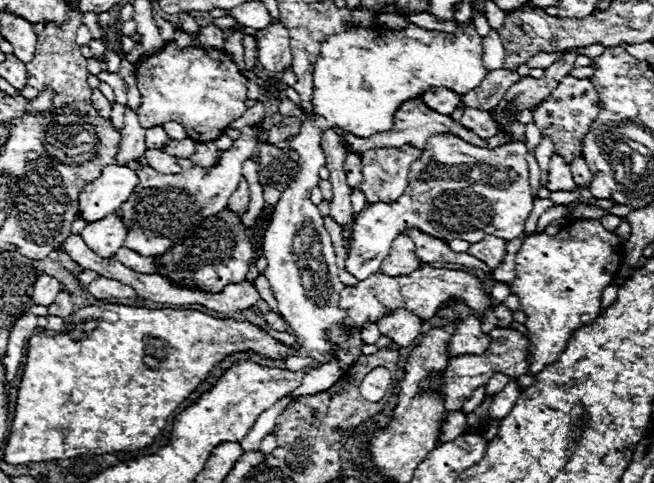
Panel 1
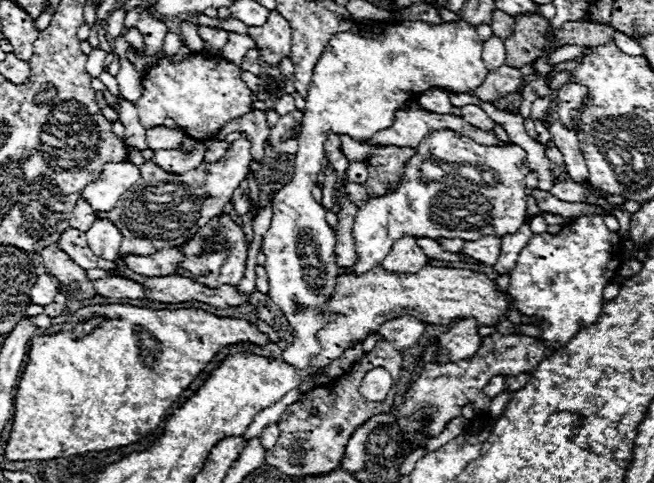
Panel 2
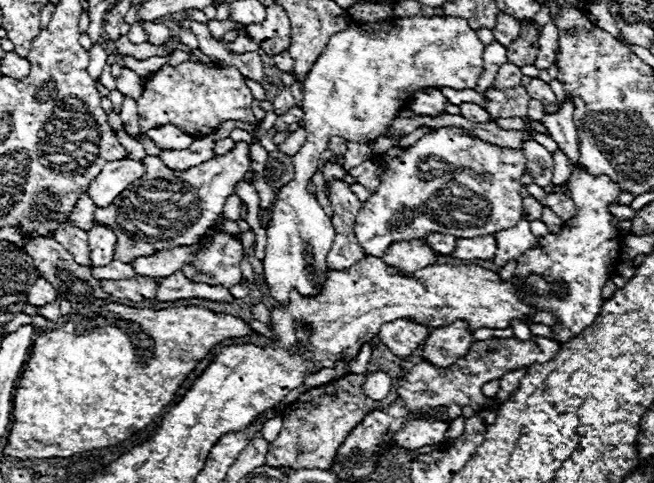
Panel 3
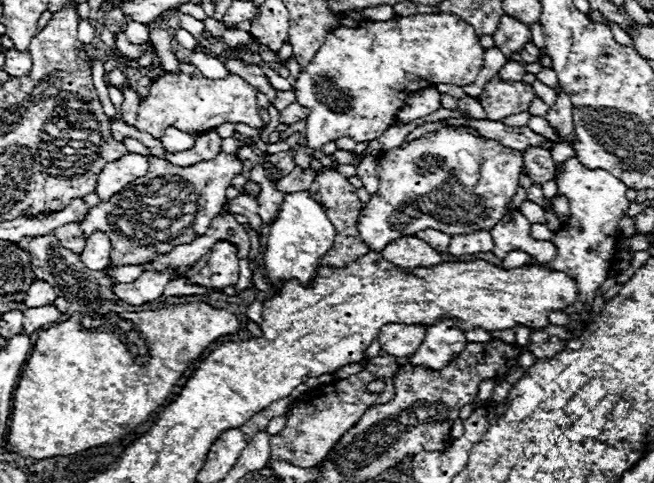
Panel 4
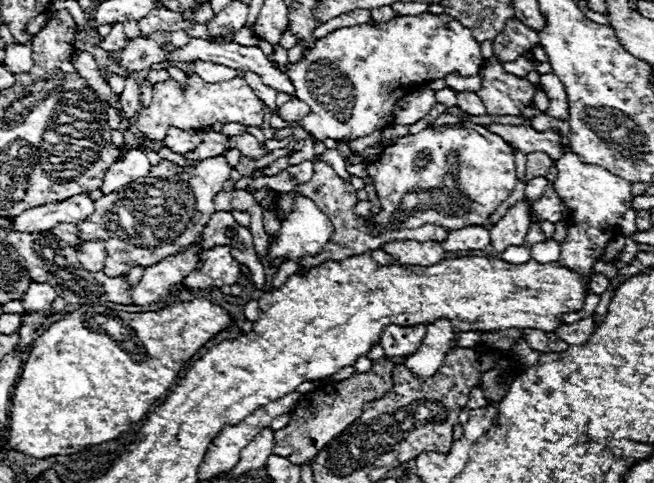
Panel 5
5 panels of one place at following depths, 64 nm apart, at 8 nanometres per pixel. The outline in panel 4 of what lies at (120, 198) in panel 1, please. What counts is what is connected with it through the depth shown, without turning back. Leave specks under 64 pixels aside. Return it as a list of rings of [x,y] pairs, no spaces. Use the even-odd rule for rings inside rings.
[[[126,154],[116,162],[108,162],[98,176],[96,194],[100,200],[110,200],[114,194],[126,188],[126,184],[134,182],[140,176],[146,176],[148,160],[140,154]]]

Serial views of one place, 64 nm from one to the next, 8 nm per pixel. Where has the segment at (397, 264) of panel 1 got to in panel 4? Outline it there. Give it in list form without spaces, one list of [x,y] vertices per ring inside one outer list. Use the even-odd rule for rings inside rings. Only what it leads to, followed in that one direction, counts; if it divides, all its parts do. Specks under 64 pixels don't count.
[[[400,238],[398,242],[390,242],[384,250],[382,256],[406,270],[412,268],[428,268],[440,262],[440,252],[436,252],[430,244],[418,238]]]

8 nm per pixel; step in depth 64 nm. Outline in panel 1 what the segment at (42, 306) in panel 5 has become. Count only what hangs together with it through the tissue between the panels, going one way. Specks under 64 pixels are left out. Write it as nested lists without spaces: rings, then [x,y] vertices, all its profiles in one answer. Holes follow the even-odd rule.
[[[40,274],[34,282],[32,302],[40,304],[40,306],[50,306],[56,300],[58,292],[62,292],[62,284],[48,274]]]

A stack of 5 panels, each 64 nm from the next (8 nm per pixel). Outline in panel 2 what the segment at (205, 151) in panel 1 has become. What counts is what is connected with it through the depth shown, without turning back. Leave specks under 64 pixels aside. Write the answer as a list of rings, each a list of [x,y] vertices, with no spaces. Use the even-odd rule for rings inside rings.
[[[210,140],[210,146],[206,146],[206,154],[204,154],[204,162],[218,162],[218,158],[222,158],[226,154],[226,150],[230,148],[230,144],[226,142],[218,142],[218,140]]]

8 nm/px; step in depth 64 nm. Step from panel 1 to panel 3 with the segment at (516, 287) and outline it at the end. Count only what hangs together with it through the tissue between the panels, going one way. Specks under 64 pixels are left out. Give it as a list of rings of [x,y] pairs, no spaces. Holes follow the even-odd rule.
[[[574,170],[568,178],[568,184],[570,198],[576,204],[576,216],[570,218],[566,222],[568,228],[562,228],[558,234],[538,238],[540,246],[536,246],[534,250],[526,250],[526,254],[518,258],[518,268],[514,270],[514,282],[518,284],[522,282],[522,278],[538,274],[546,278],[546,282],[562,282],[566,286],[564,298],[558,298],[556,294],[540,296],[532,290],[524,292],[524,298],[530,298],[536,310],[554,314],[558,322],[552,326],[552,338],[558,338],[558,342],[562,344],[580,334],[598,318],[604,304],[602,288],[610,280],[620,252],[620,232],[616,228],[618,220],[608,212],[608,204],[616,202],[620,188],[606,176],[594,178],[586,170]]]

